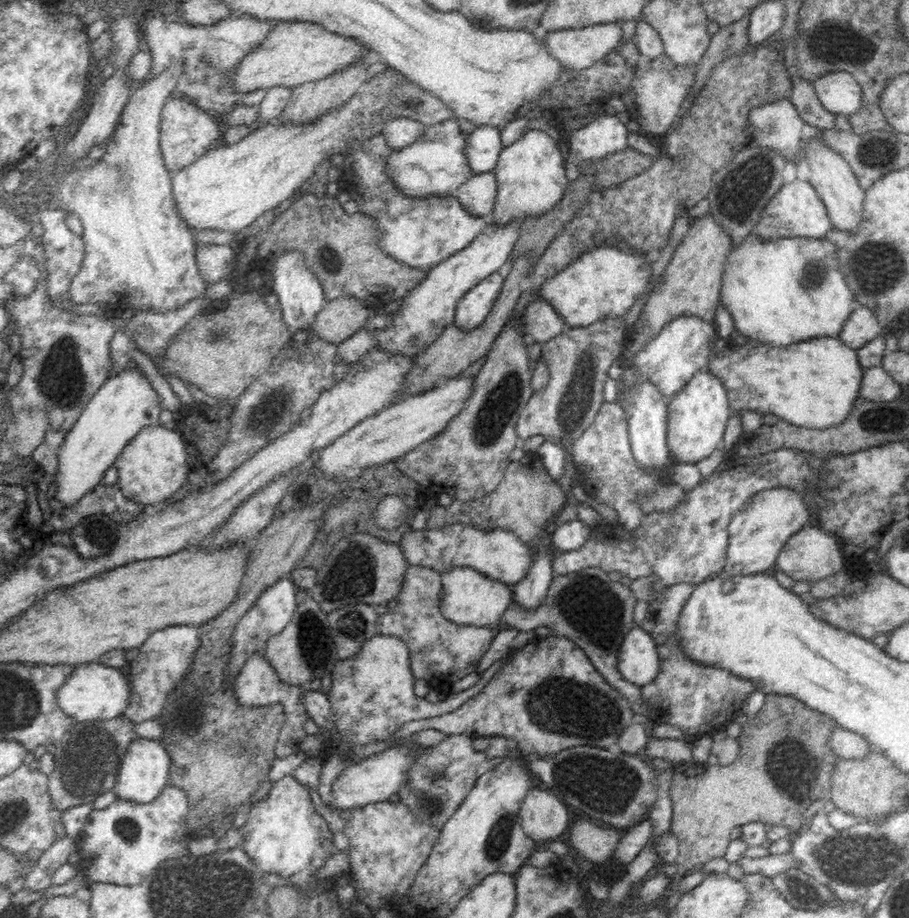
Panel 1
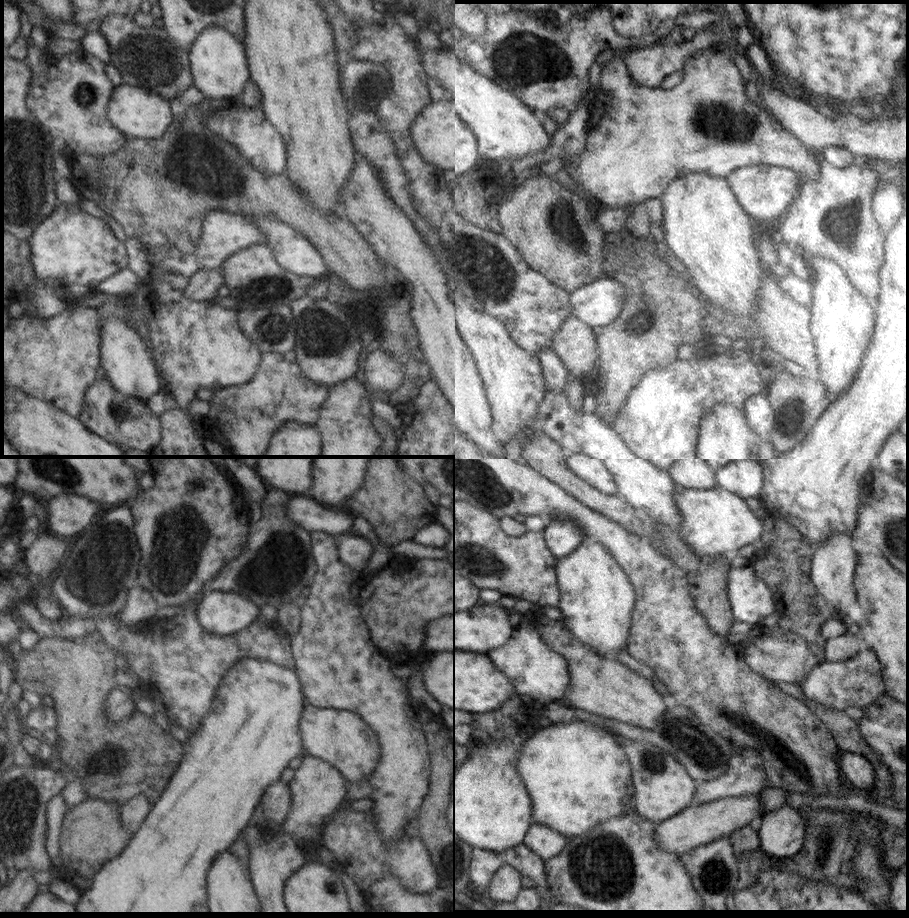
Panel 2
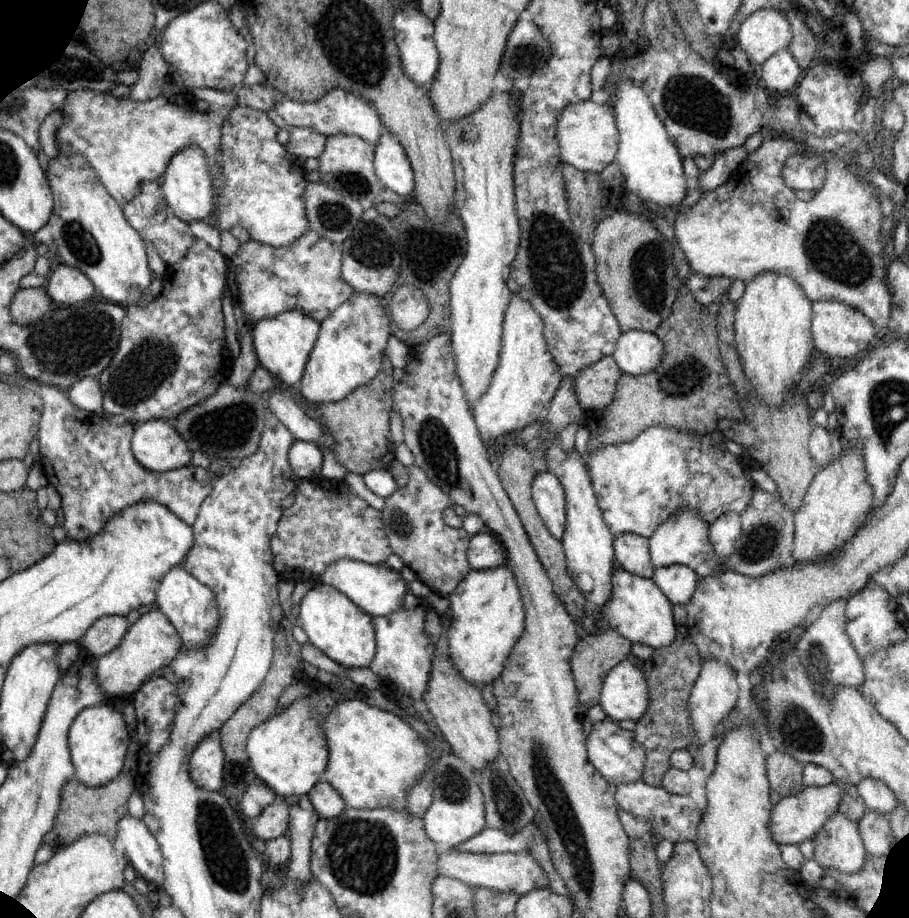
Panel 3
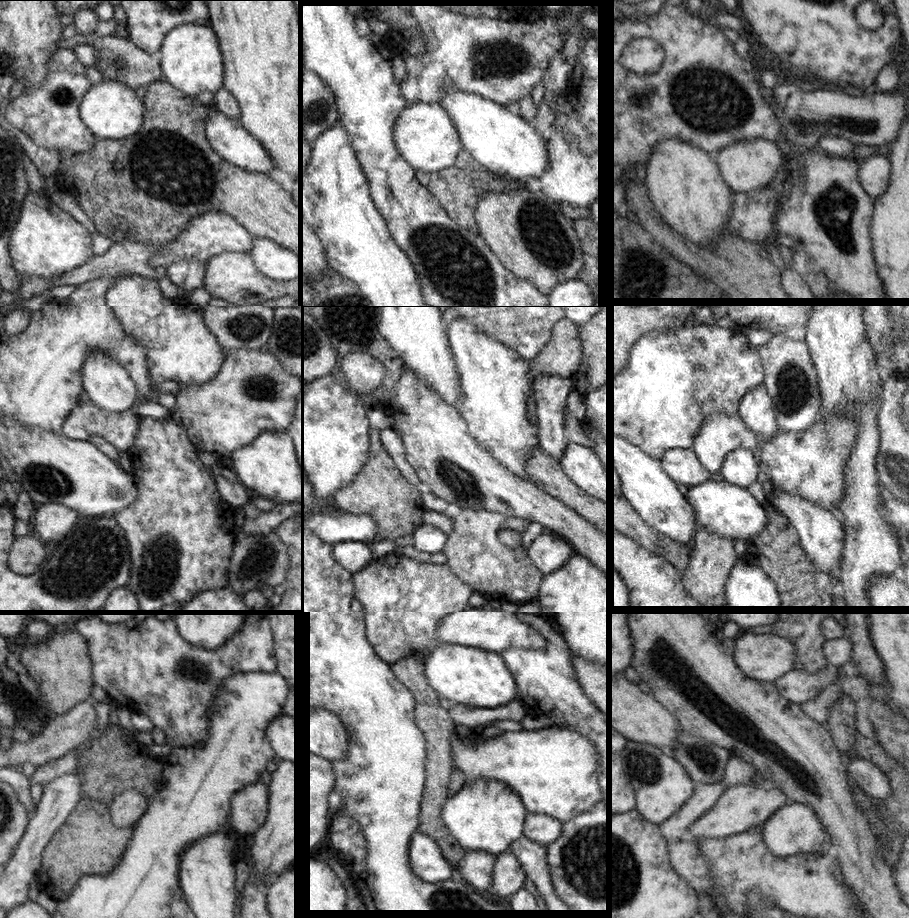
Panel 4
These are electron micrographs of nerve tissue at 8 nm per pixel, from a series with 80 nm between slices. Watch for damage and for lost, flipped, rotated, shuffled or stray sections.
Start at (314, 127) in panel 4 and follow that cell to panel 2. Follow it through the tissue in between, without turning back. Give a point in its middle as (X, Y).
(365, 82)

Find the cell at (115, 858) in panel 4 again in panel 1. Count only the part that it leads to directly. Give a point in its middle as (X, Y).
(874, 785)

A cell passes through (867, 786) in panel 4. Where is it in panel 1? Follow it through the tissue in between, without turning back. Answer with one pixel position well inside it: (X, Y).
(766, 19)

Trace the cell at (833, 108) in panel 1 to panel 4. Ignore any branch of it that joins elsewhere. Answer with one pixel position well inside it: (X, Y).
(795, 830)

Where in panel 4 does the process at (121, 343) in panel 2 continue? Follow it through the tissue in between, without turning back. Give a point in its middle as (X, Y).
(107, 382)

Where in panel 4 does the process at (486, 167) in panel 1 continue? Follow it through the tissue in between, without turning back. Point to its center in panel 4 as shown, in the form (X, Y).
(741, 468)

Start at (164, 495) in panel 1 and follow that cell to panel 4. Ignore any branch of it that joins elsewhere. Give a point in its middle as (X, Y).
(424, 135)

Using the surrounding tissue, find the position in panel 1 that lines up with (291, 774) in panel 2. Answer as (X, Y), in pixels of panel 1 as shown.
(796, 583)

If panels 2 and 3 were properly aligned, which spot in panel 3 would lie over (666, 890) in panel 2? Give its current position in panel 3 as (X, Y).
(405, 905)

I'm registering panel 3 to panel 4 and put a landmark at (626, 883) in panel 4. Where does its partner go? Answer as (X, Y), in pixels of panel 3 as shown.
(380, 880)

